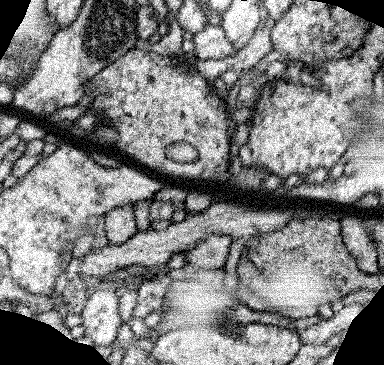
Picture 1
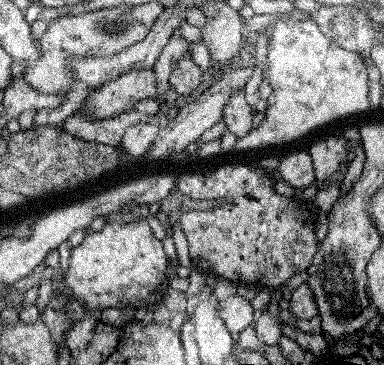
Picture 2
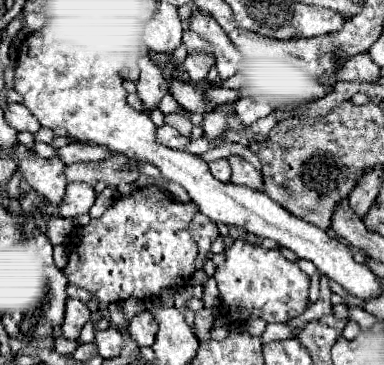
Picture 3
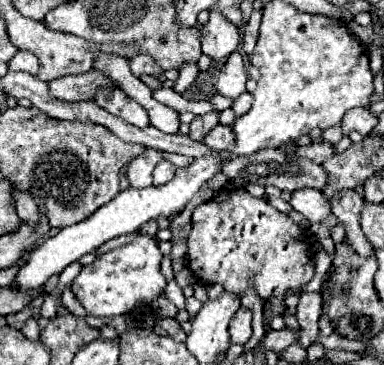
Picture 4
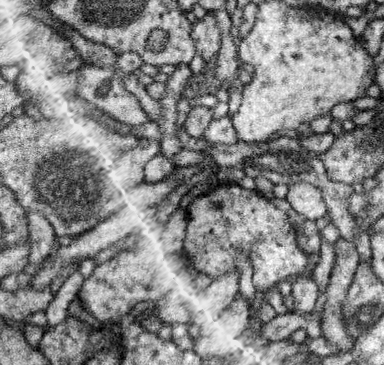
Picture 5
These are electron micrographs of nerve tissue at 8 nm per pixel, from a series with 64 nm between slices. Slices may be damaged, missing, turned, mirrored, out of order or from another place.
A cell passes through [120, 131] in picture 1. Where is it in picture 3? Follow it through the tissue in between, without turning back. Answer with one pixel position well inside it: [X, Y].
[140, 245]

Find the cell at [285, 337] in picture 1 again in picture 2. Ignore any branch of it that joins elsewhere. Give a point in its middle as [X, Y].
[105, 32]

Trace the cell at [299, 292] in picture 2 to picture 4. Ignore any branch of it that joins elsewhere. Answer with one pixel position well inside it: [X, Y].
[309, 308]

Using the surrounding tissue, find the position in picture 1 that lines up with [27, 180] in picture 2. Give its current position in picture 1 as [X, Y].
[338, 261]

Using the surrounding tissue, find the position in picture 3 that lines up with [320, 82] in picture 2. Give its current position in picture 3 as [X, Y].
[66, 62]

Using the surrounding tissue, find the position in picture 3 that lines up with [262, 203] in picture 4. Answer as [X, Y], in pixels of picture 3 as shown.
[121, 203]

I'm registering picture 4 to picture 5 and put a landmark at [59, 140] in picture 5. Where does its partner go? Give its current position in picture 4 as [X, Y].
[52, 134]

